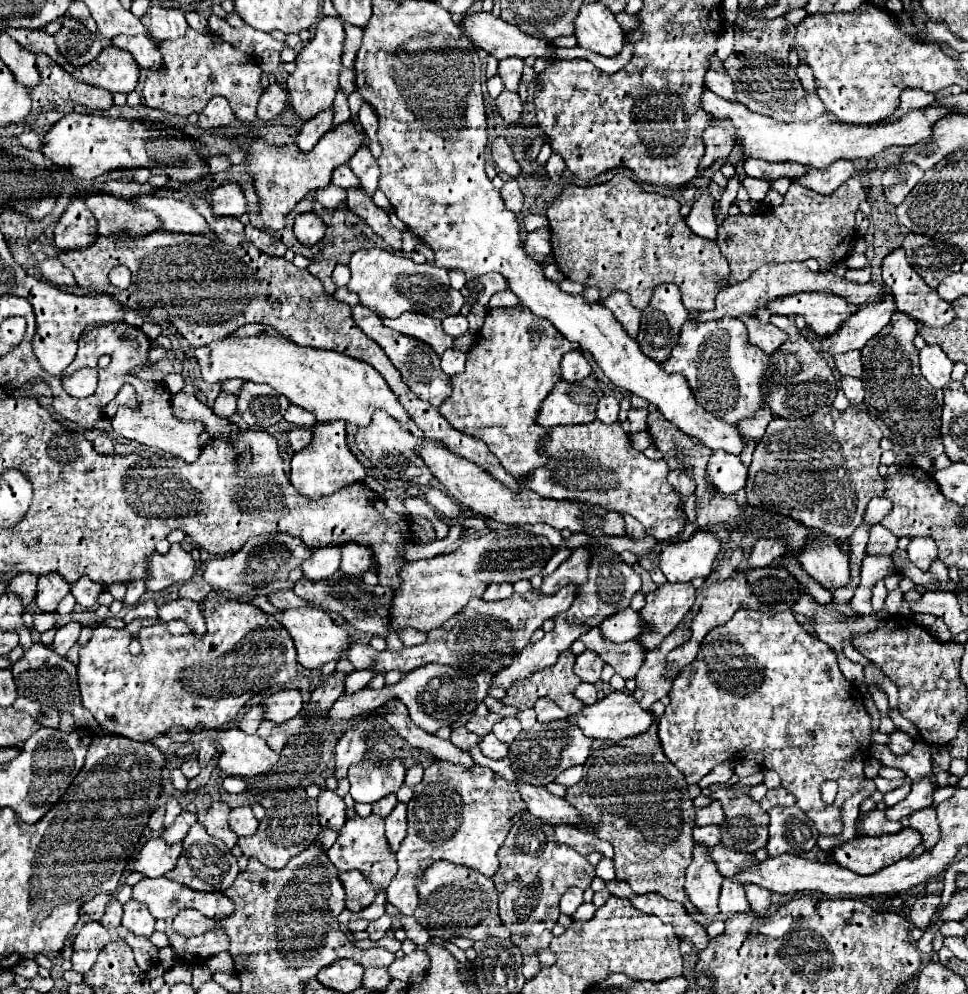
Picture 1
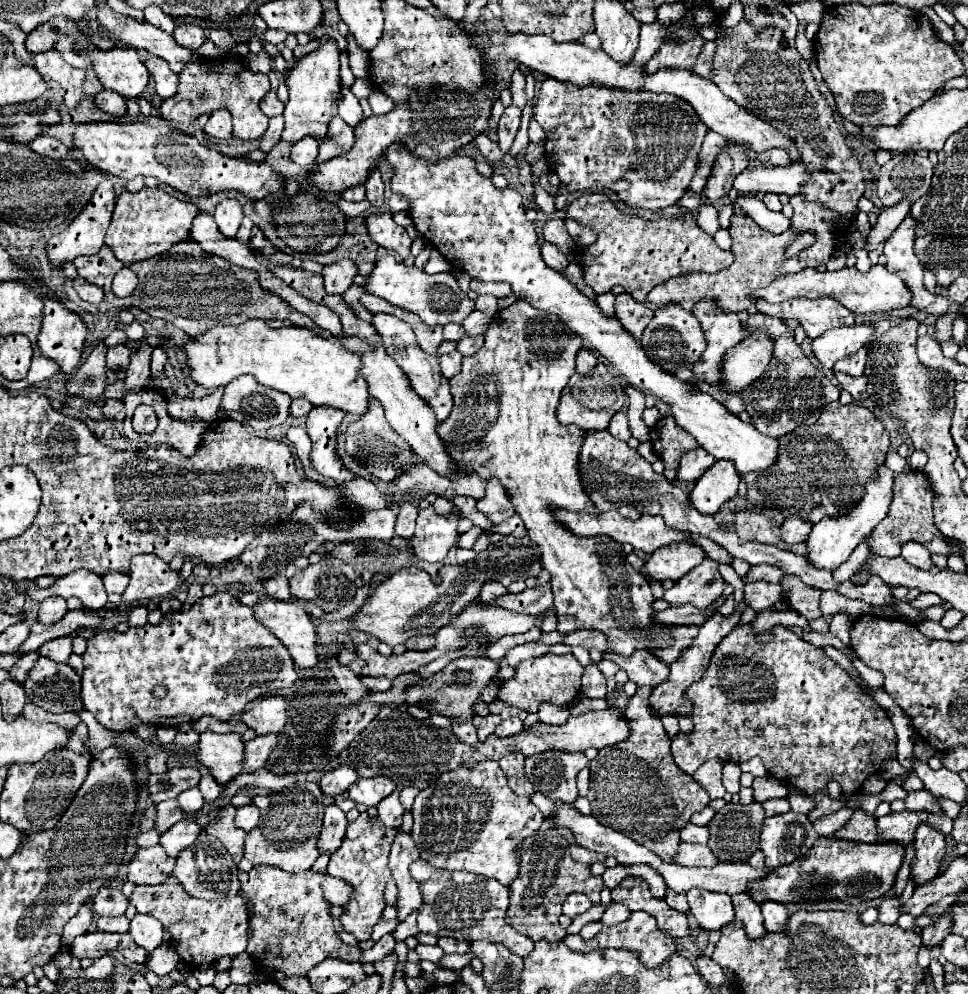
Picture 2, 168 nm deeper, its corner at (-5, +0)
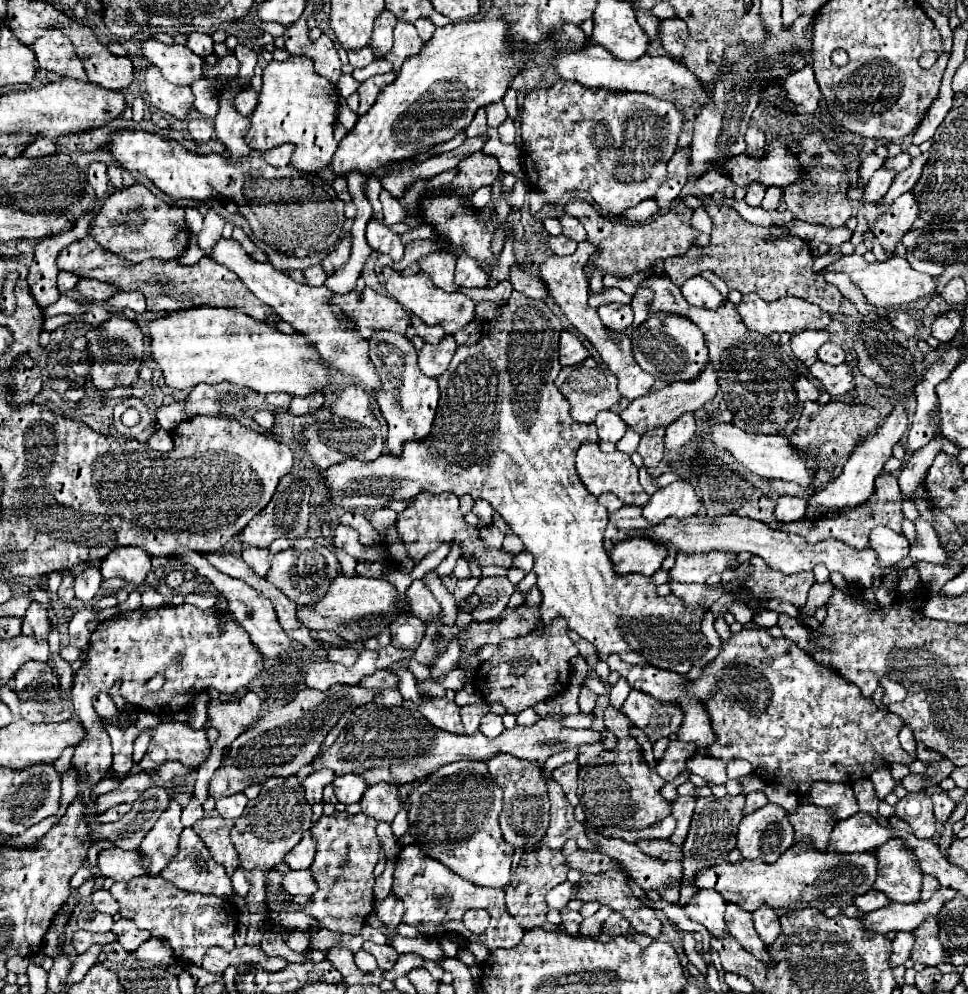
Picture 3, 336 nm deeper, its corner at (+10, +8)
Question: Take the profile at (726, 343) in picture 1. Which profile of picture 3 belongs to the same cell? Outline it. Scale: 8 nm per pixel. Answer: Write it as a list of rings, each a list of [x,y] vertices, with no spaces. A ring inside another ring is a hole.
[[[701,275],[691,277],[685,281],[685,285],[681,287],[685,301],[689,301],[695,307],[705,307],[705,309],[713,309],[719,307],[719,303],[723,301],[723,295]]]

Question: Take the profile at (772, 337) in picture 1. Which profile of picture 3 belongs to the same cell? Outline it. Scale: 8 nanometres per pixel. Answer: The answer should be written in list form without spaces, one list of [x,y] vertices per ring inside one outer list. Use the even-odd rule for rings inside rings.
[[[709,363],[709,367],[705,367],[705,371],[693,381],[693,383],[669,383],[667,387],[663,387],[661,391],[653,391],[647,393],[643,397],[637,397],[623,413],[621,419],[639,435],[645,435],[647,431],[655,429],[655,427],[667,427],[669,423],[673,423],[673,419],[677,419],[677,415],[685,413],[685,411],[697,411],[699,407],[703,407],[709,399],[715,397],[717,393],[717,371],[713,369],[713,365]]]

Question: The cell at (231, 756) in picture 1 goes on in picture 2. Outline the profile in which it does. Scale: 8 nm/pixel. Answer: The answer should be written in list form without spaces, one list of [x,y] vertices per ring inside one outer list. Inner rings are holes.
[[[212,733],[200,735],[196,757],[202,765],[210,767],[220,785],[226,785],[244,769],[244,741],[240,733]]]

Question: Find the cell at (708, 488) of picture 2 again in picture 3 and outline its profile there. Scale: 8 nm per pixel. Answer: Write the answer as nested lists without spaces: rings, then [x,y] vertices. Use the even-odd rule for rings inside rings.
[[[675,481],[667,487],[661,487],[651,499],[643,505],[643,517],[651,525],[663,523],[667,517],[685,519],[699,511],[701,503],[695,495],[695,487],[687,481]]]

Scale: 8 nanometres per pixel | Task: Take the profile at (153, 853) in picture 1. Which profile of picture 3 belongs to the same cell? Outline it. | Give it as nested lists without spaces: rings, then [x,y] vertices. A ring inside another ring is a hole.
[[[117,847],[105,849],[99,853],[97,865],[103,877],[111,877],[113,881],[129,881],[133,877],[145,875],[141,863],[137,863],[137,851],[121,851]]]

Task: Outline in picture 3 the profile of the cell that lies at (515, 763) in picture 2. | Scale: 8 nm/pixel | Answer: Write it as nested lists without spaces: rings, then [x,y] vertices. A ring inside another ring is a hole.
[[[495,755],[487,761],[493,781],[503,791],[503,809],[499,815],[499,825],[505,841],[515,849],[535,847],[549,827],[549,791],[545,785],[545,777],[541,765],[537,761],[521,761],[511,755]]]

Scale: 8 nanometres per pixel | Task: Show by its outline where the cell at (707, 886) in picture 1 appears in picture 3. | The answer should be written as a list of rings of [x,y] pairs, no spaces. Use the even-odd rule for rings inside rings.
[[[695,891],[689,905],[685,907],[689,919],[701,923],[711,935],[725,937],[729,935],[725,925],[725,899],[717,895],[717,891]]]

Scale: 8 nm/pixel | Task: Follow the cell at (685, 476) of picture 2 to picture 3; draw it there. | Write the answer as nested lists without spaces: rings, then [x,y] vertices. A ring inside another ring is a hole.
[[[683,413],[679,415],[669,427],[665,435],[665,449],[681,449],[687,443],[695,439],[695,419],[693,413]]]

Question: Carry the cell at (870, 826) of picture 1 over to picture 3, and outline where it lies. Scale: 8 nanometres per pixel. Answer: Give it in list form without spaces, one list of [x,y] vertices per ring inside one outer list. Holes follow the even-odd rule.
[[[799,803],[797,811],[789,813],[789,821],[795,829],[795,843],[805,843],[817,851],[823,851],[835,825],[831,815],[833,813],[829,809],[811,803]]]

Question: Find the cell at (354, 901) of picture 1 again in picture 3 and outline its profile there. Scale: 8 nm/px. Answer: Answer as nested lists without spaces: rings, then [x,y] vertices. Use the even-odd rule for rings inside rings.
[[[309,869],[287,871],[281,879],[281,887],[289,895],[313,895],[313,891],[317,891],[317,885],[313,883]]]

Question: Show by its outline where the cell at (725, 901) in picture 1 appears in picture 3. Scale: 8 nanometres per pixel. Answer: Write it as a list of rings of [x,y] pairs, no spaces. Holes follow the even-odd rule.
[[[727,903],[725,921],[727,921],[731,937],[735,937],[751,955],[755,955],[763,963],[771,961],[769,959],[771,955],[769,955],[765,943],[759,939],[755,927],[753,927],[753,919],[751,919],[751,915],[747,911],[741,911],[741,907]]]

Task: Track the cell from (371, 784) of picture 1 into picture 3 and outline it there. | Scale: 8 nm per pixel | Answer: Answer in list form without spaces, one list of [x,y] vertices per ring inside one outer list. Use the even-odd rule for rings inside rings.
[[[343,775],[343,777],[337,777],[333,781],[333,787],[335,787],[335,795],[337,795],[339,803],[345,803],[345,805],[359,803],[361,801],[361,795],[367,789],[365,781],[359,775]]]

